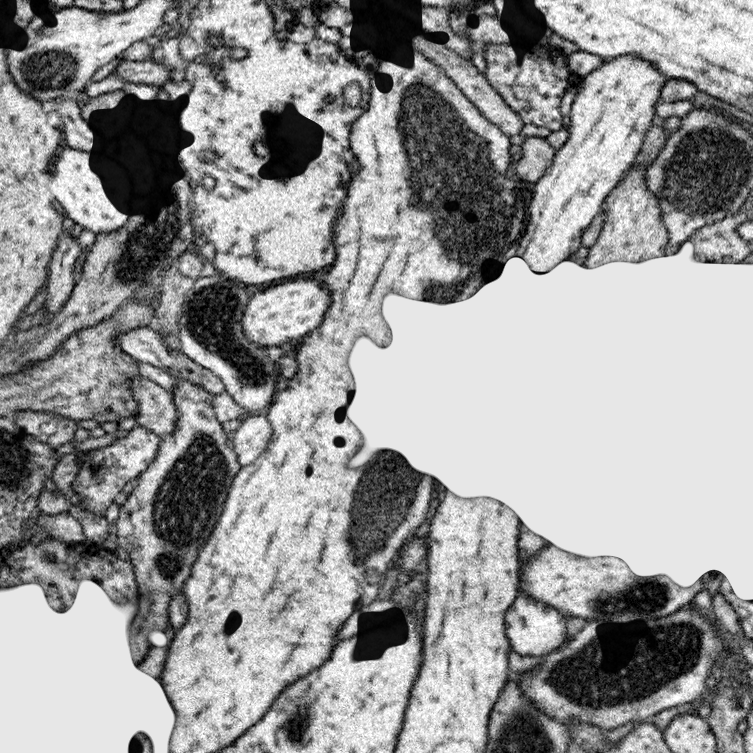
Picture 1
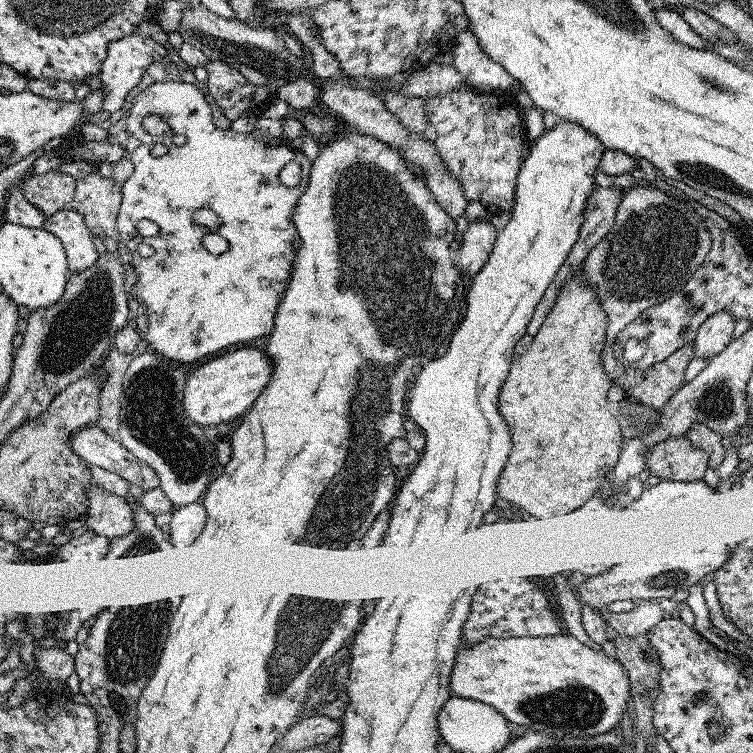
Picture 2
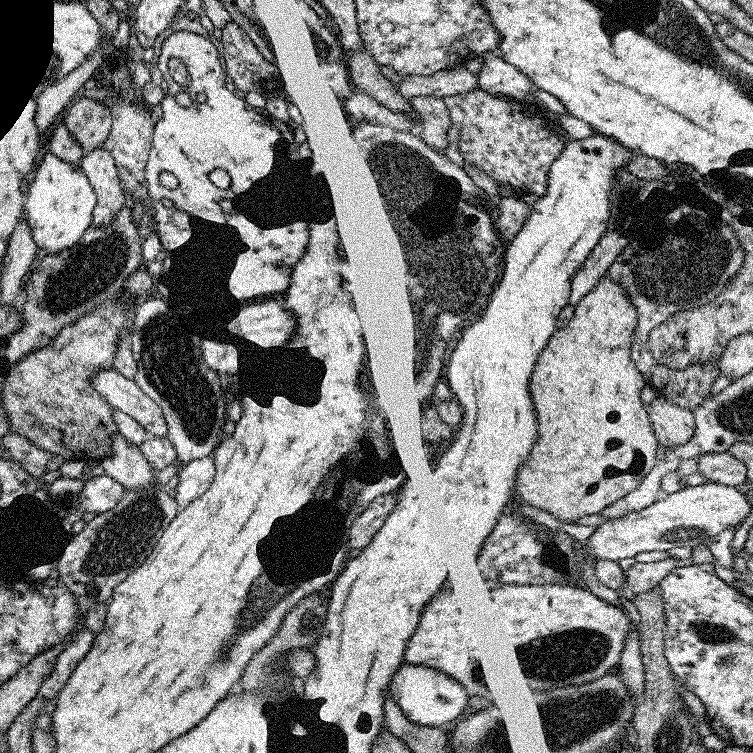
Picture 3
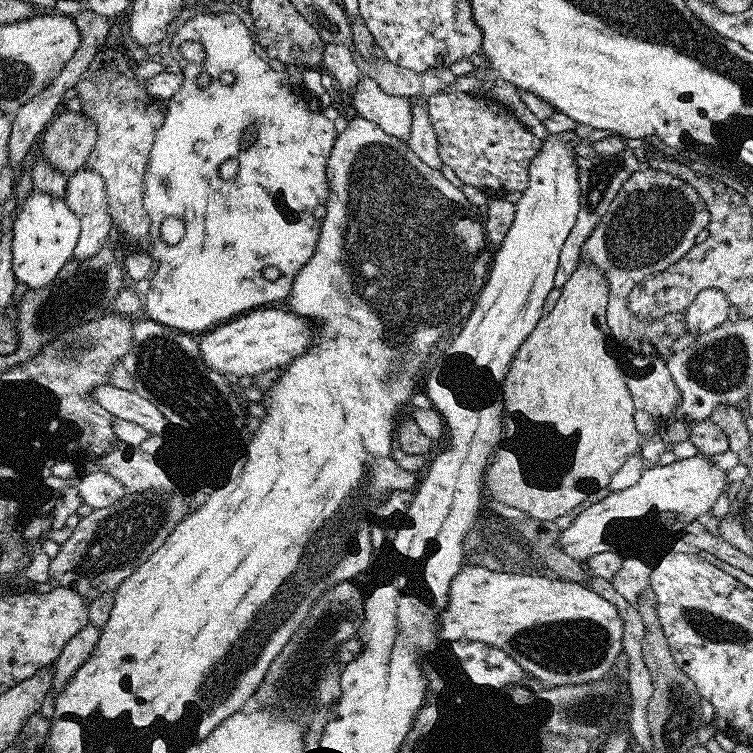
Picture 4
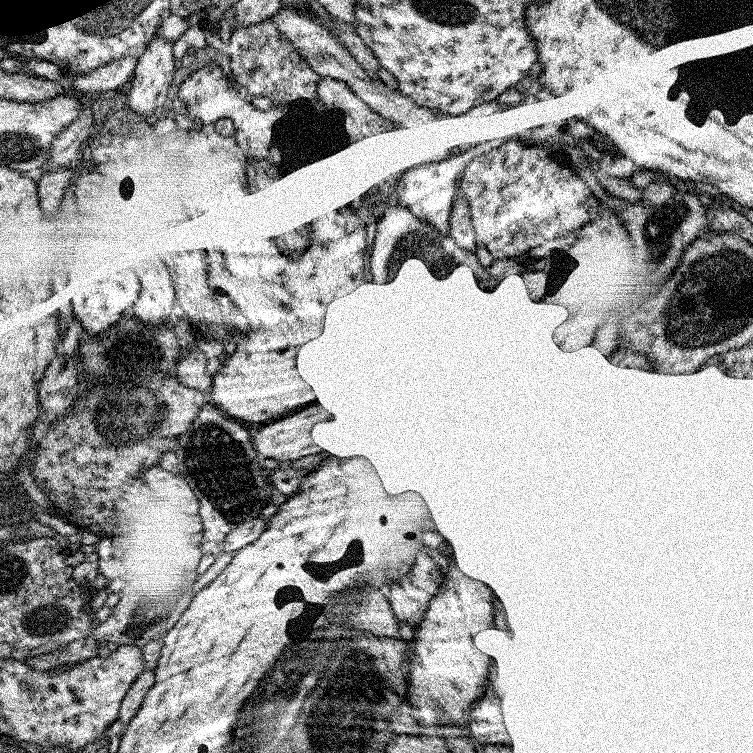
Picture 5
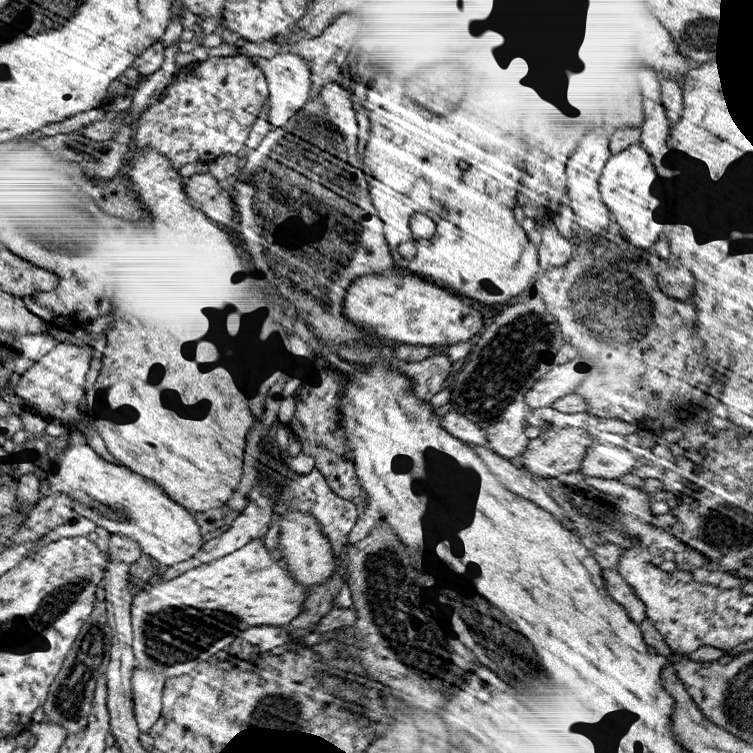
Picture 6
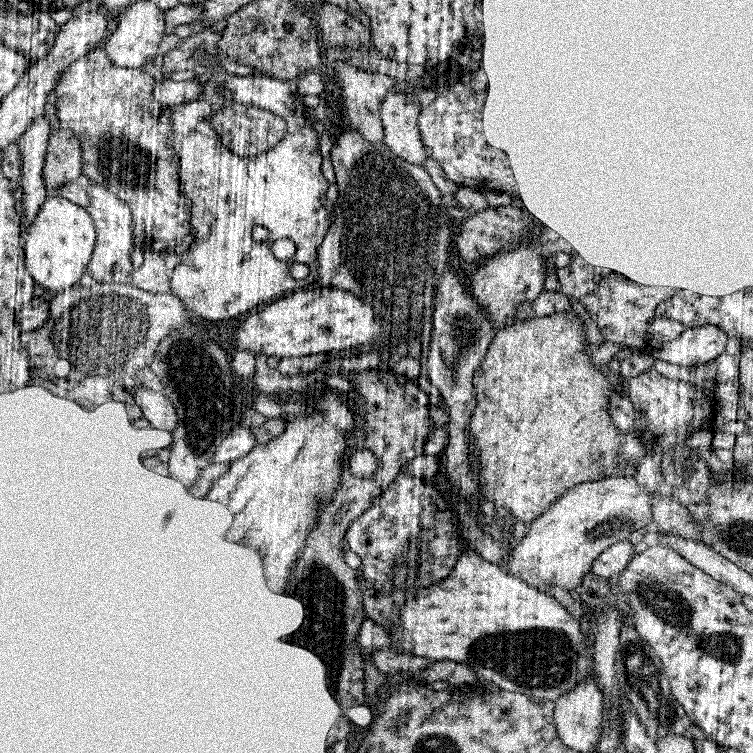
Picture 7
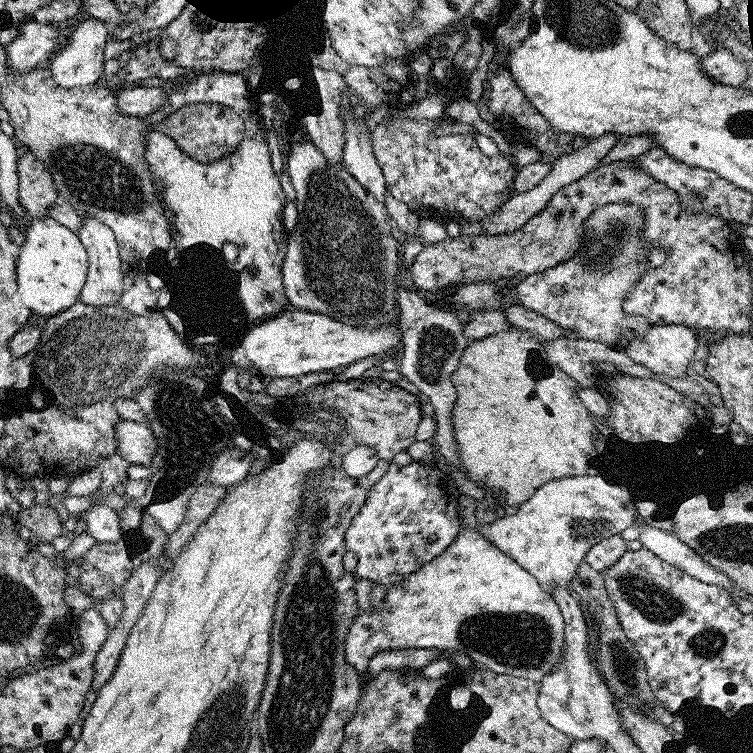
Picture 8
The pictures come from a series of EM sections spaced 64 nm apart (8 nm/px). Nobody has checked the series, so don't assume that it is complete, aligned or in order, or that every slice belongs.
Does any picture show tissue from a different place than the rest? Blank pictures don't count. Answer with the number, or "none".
none

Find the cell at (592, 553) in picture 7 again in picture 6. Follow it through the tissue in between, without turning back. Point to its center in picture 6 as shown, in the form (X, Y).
(125, 503)

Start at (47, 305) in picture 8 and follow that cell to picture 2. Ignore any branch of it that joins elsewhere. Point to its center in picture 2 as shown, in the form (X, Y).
(33, 264)

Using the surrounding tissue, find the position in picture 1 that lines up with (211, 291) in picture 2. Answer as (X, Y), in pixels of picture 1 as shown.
(277, 220)

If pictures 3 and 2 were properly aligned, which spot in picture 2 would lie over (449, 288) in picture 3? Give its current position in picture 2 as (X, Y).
(402, 333)

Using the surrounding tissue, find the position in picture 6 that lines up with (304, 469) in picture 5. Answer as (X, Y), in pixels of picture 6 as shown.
(424, 362)

